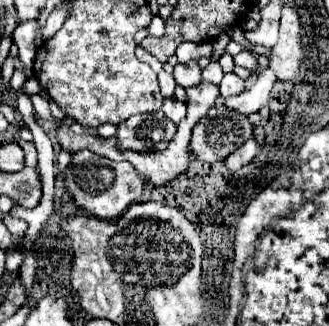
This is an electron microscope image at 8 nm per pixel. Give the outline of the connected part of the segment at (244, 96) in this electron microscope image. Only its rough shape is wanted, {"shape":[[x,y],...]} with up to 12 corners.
{"shape":[[267,68],[253,88],[225,98],[229,110],[245,116],[269,102],[275,74]]}

